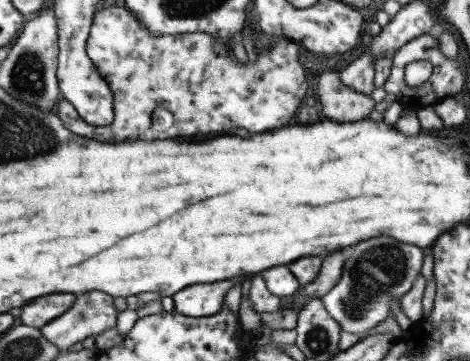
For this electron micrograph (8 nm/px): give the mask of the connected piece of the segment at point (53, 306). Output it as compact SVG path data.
M60 294L60 296L38 298L30 306L24 308L22 324L43 329L54 320L59 319L64 312L72 310L76 300L78 300L76 294Z

